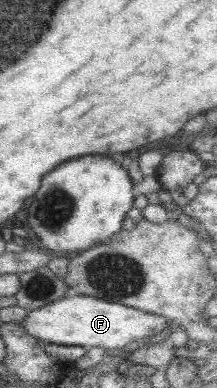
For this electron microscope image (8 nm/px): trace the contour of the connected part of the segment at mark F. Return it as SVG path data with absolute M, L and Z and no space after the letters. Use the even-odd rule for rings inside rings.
M79 294L75 297L61 297L35 311L29 311L20 322L27 335L43 344L77 346L86 350L93 346L103 347L105 350L121 349L131 341L159 333L167 323L161 316Z

